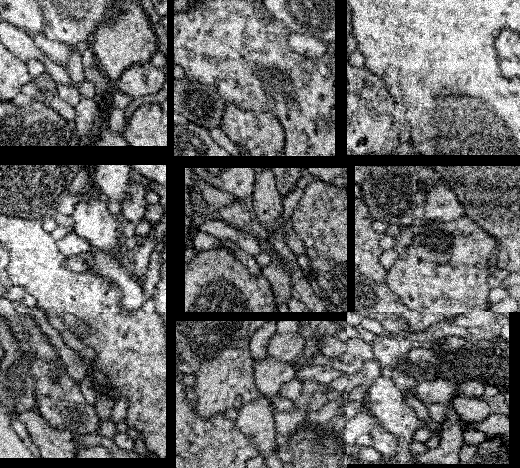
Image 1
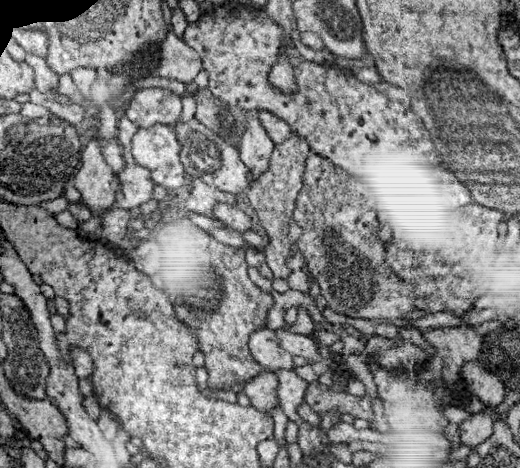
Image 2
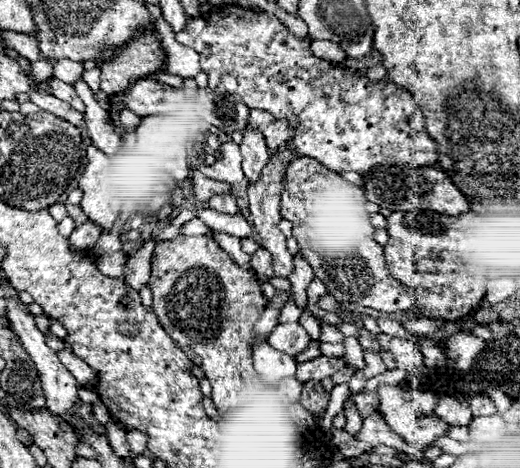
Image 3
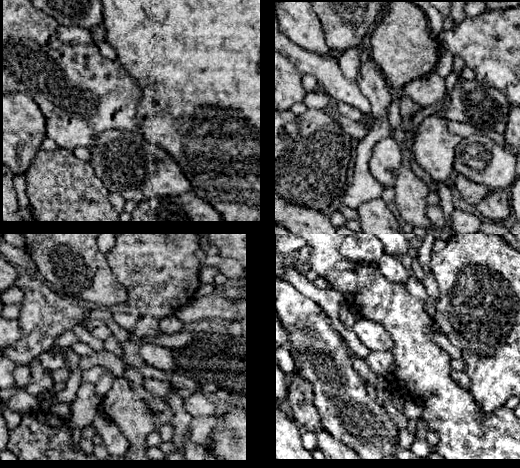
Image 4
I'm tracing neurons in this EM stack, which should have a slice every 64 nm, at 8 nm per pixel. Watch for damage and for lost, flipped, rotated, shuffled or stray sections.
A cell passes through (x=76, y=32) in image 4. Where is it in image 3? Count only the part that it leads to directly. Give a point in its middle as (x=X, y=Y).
(x=325, y=49)

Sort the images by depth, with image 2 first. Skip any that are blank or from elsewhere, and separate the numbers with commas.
2, 3, 1, 4

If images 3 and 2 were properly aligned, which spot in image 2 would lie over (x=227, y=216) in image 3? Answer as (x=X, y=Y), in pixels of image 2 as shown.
(x=230, y=223)

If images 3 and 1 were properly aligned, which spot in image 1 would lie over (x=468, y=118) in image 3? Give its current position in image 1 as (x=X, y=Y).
(x=445, y=103)

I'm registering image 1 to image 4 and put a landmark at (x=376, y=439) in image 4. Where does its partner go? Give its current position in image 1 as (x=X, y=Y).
(x=87, y=431)

